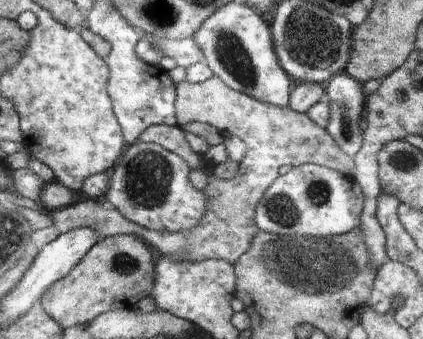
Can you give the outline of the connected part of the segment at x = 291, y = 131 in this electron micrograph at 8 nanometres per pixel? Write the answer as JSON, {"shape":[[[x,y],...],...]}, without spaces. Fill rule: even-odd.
{"shape":[[[213,76],[199,83],[186,80],[176,83],[175,113],[176,125],[152,125],[144,130],[139,142],[156,143],[186,160],[191,169],[202,170],[208,176],[208,186],[203,190],[208,196],[208,206],[200,224],[180,232],[158,232],[128,220],[107,200],[87,199],[49,212],[58,234],[68,234],[78,228],[91,228],[100,239],[120,234],[136,234],[155,253],[156,258],[164,256],[172,260],[208,260],[212,257],[233,263],[244,252],[248,252],[254,236],[258,234],[259,228],[254,224],[256,206],[262,200],[264,191],[278,178],[280,166],[297,167],[314,163],[337,170],[342,176],[355,176],[354,158],[342,152],[328,131],[314,124],[308,118],[307,112],[299,113],[289,106],[280,108],[274,104],[266,104],[244,92],[228,88],[218,77]],[[190,122],[212,124],[224,135],[237,136],[244,141],[246,154],[242,162],[239,162],[239,170],[234,178],[220,180],[214,176],[214,166],[208,164],[200,153],[194,152],[188,145],[182,126]]]}

